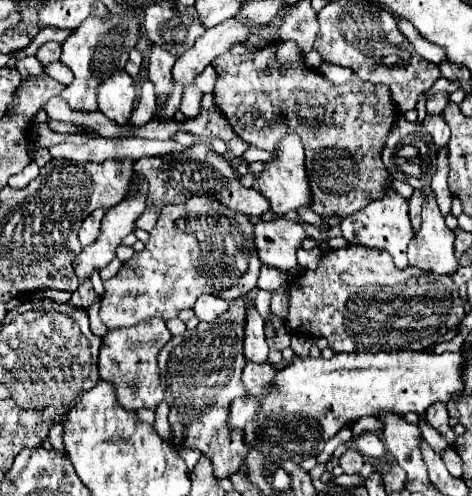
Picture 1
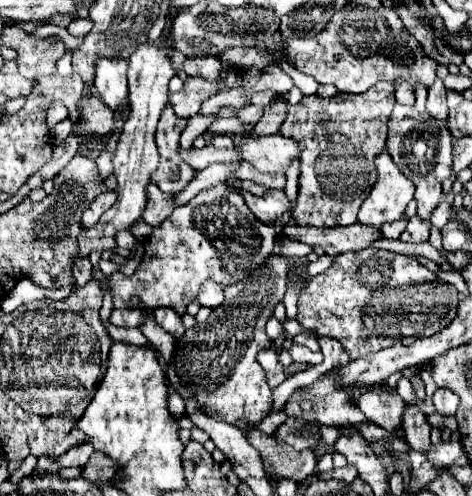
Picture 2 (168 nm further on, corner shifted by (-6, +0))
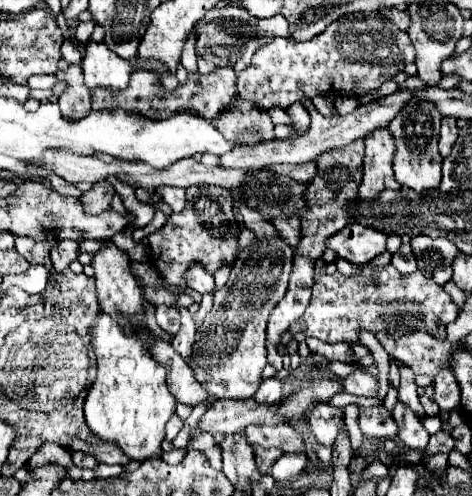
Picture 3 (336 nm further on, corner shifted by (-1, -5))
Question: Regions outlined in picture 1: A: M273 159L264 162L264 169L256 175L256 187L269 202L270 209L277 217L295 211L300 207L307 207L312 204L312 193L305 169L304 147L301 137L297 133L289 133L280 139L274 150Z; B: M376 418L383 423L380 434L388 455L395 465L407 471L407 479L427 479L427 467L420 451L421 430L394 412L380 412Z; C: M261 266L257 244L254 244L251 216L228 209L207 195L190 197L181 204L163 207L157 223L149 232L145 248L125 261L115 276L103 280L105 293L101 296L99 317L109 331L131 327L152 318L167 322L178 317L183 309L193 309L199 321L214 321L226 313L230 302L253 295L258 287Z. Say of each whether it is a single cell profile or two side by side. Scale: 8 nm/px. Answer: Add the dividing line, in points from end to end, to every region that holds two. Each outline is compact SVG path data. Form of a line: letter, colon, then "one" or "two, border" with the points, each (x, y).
A: one
B: one
C: two, border (229, 302), (219, 296), (204, 293), (194, 302), (192, 308)

